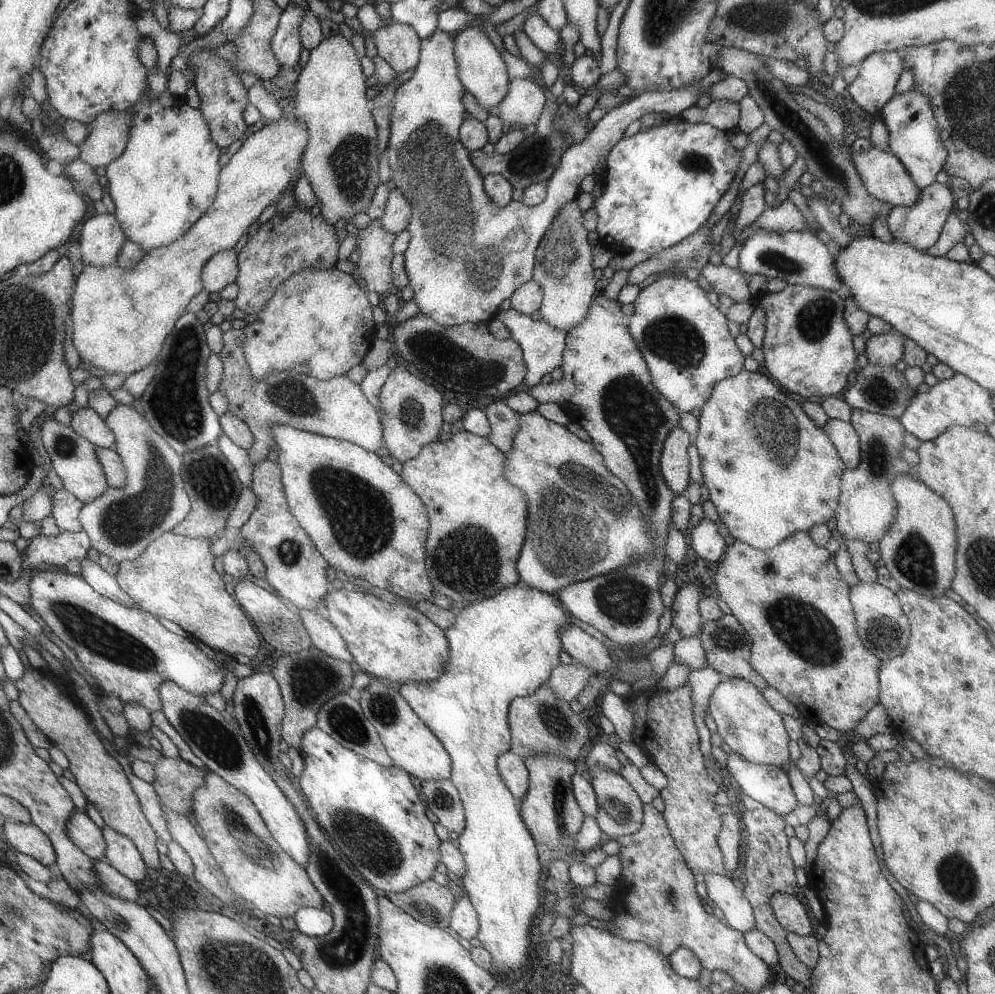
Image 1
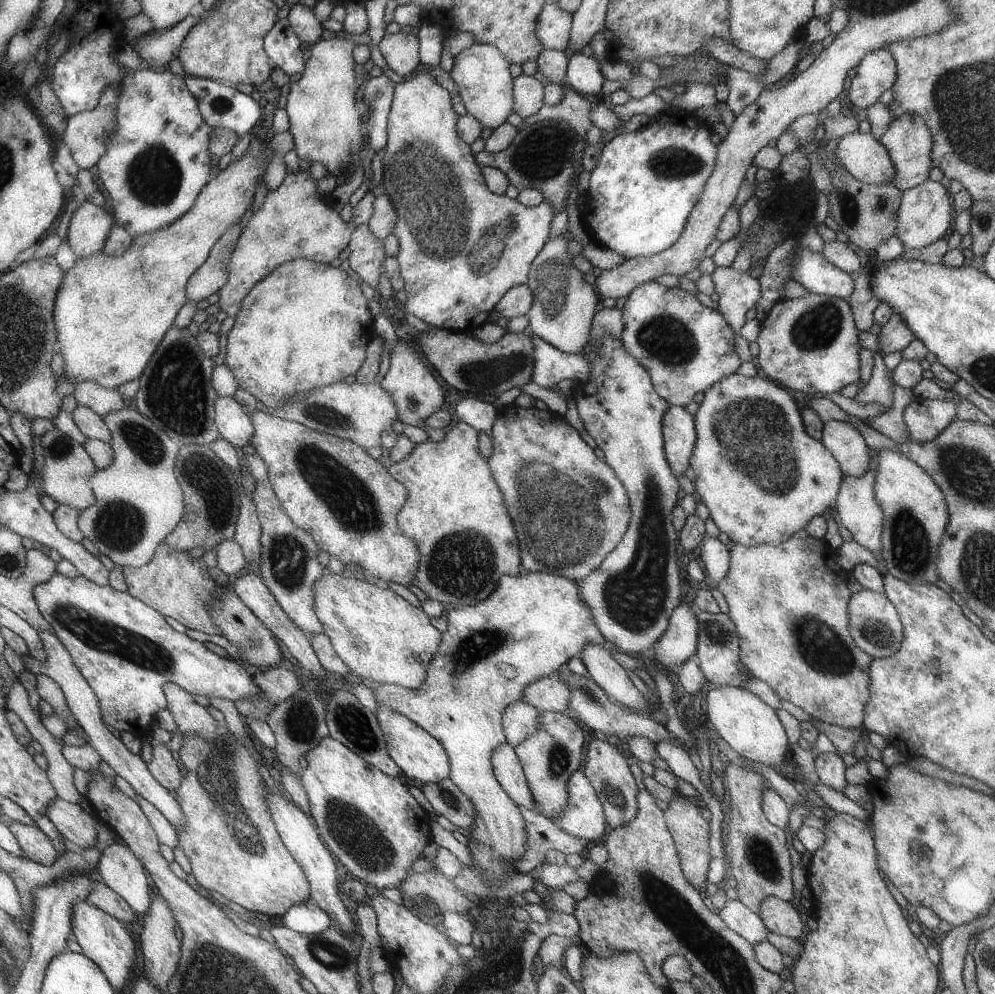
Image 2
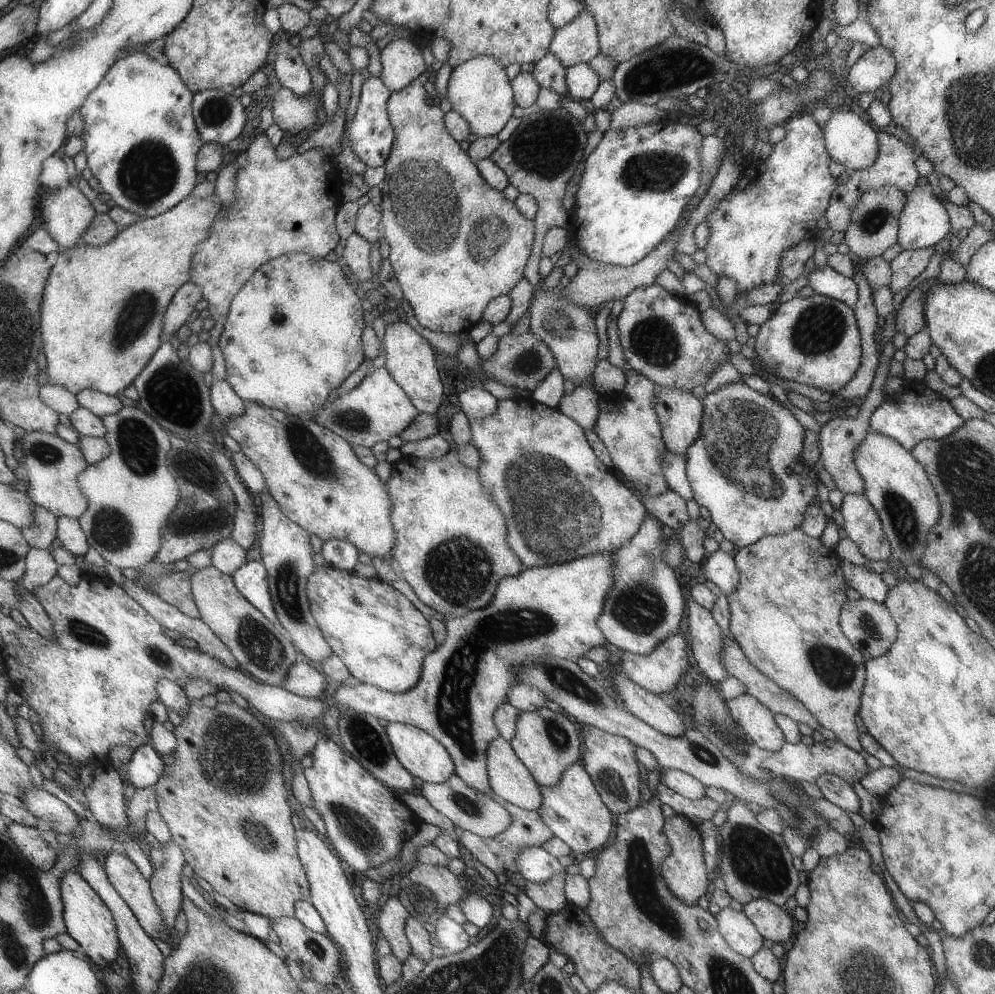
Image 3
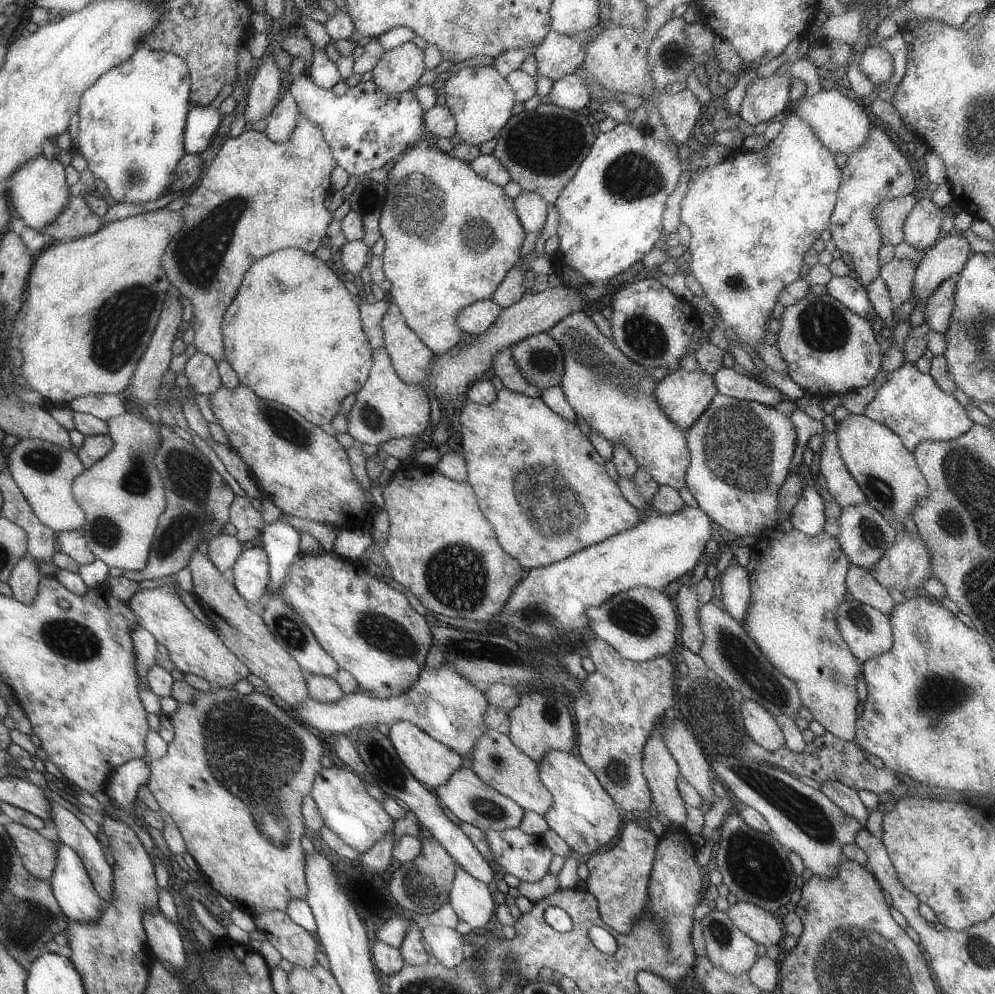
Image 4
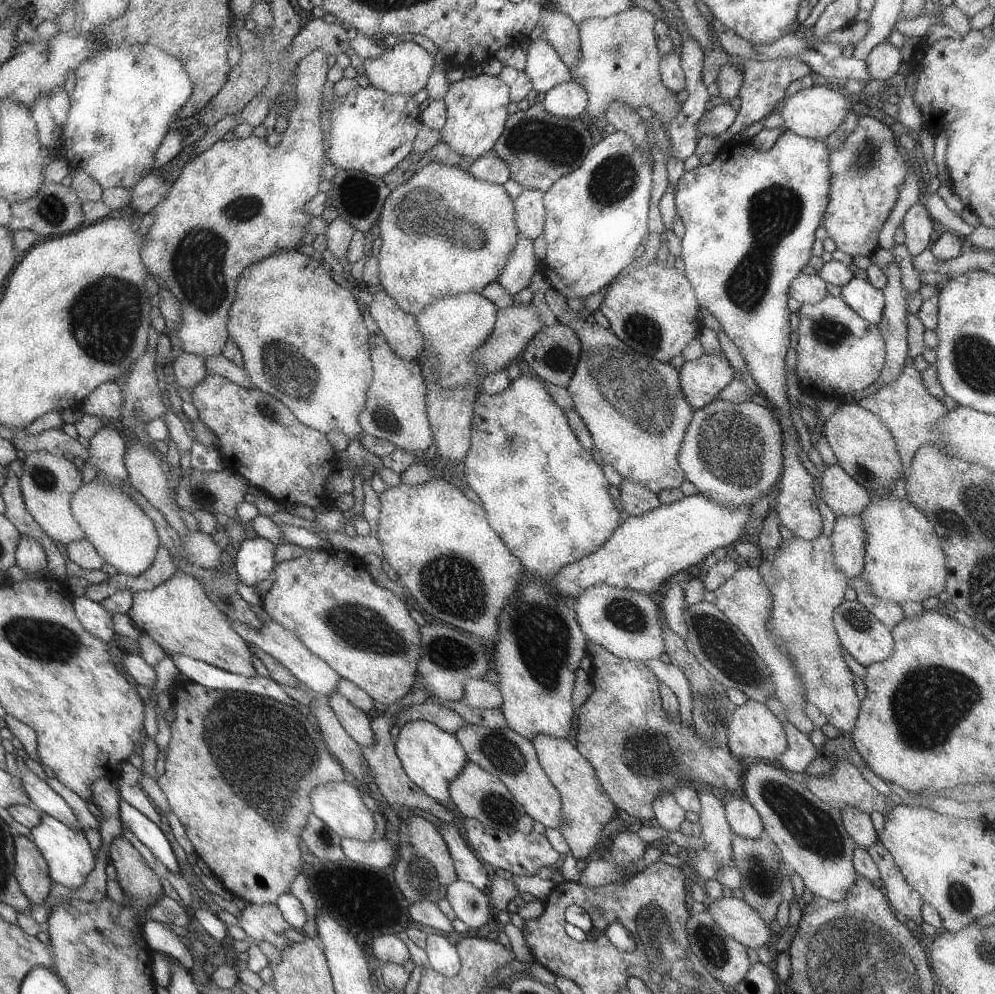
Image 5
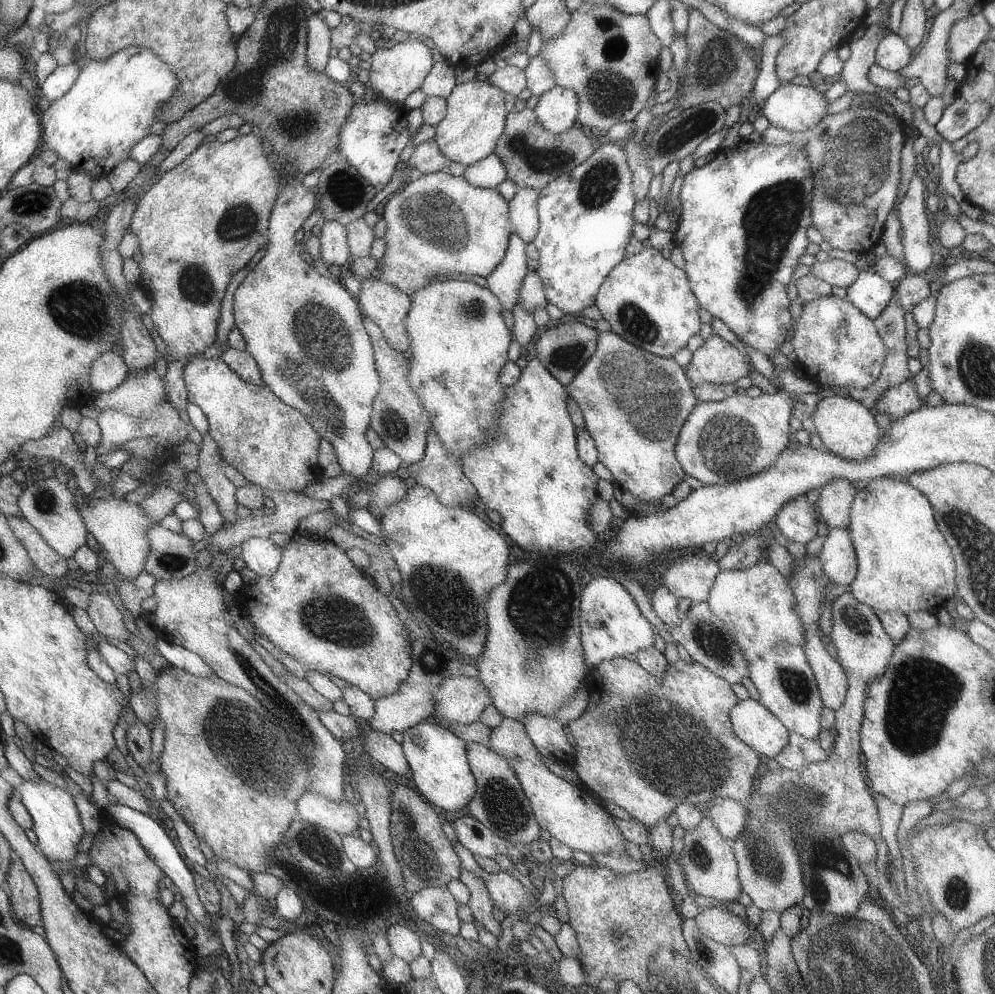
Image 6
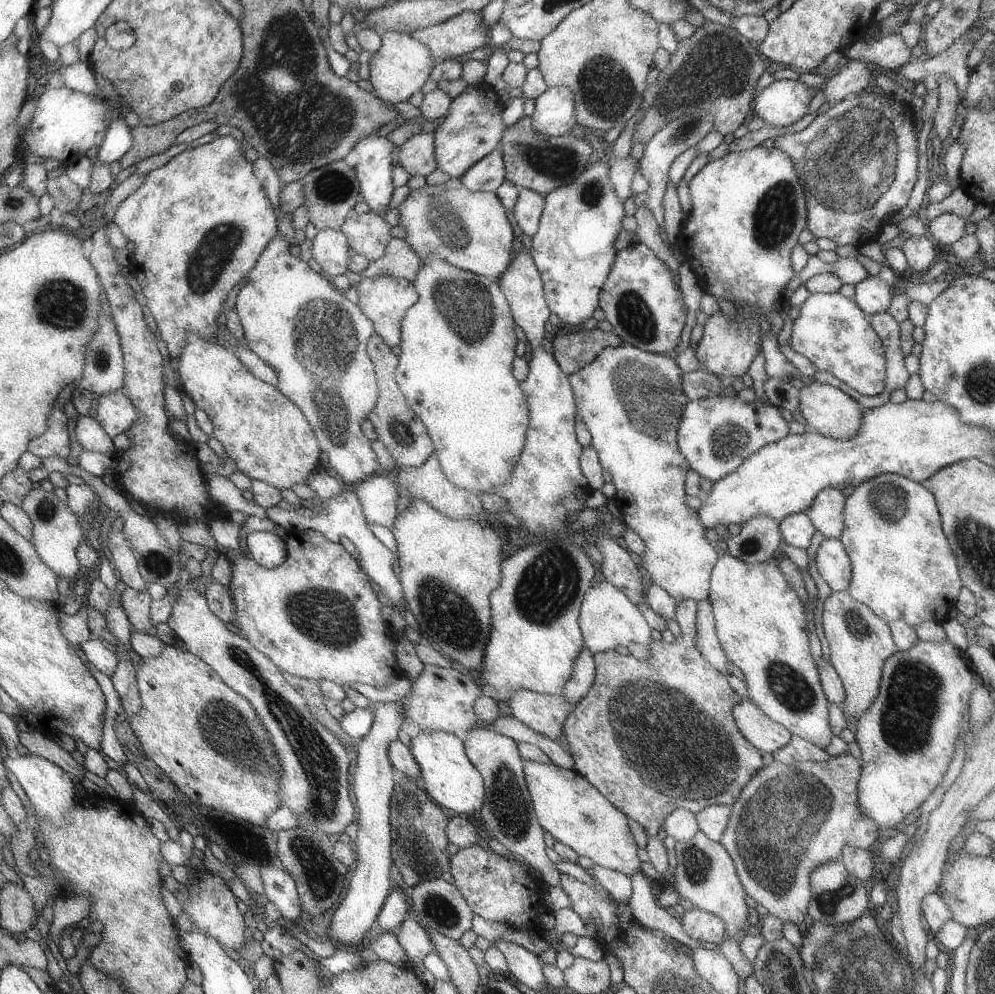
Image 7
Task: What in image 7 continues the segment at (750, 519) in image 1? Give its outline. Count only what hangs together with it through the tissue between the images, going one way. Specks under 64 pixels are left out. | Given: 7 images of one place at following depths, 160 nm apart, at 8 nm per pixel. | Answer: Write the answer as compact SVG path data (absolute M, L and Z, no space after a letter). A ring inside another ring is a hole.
M737 394L732 397L717 395L702 399L693 399L683 406L679 427L676 430L676 443L679 452L686 458L688 468L700 477L707 478L711 483L723 478L736 470L749 455L760 450L767 443L772 443L787 436L787 422L779 413L777 407L769 403L766 398L756 398L753 402L745 402Z

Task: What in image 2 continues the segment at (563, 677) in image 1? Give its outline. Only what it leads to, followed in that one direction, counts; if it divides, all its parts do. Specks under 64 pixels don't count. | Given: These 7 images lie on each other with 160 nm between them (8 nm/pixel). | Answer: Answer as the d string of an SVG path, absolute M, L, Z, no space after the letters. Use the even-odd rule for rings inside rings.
M557 673L549 674L529 684L521 700L528 701L541 712L565 712L571 696L568 684Z

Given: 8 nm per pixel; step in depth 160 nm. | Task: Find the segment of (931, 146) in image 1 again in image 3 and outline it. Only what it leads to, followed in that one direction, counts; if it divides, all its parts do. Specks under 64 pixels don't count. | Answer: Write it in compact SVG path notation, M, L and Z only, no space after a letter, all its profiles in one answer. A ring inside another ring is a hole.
M879 132L877 135L878 149L877 156L869 168L859 169L857 171L848 172L848 180L846 184L837 185L832 192L831 200L828 208L824 212L825 220L827 220L830 232L844 232L849 222L851 207L857 202L857 199L865 190L876 189L882 186L896 186L902 190L903 194L907 194L917 180L917 170L913 166L913 148L911 143L901 141L899 138L891 134Z

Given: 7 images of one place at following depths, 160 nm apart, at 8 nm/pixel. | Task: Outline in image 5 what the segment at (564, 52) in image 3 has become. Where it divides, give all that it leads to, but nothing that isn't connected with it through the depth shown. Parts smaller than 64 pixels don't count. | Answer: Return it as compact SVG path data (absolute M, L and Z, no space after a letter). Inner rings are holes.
M539 38L528 43L525 48L526 63L523 71L537 93L571 80L569 67L545 39Z

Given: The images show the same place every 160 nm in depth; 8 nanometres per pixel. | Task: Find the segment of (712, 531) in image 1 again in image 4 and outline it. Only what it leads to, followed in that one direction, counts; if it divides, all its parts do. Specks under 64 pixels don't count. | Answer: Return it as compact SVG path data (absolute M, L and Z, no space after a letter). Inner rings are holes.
M735 562L730 563L720 573L719 584L721 608L731 615L731 618L742 624L746 608L751 603L750 580L745 568Z

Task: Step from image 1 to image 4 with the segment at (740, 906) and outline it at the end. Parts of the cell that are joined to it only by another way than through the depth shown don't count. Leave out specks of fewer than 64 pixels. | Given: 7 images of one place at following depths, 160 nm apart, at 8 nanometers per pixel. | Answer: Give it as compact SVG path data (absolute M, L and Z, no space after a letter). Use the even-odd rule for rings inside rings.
M711 906L711 911L700 918L699 923L703 929L708 959L714 965L734 975L745 972L752 967L757 958L757 943L741 932L726 912L717 911Z

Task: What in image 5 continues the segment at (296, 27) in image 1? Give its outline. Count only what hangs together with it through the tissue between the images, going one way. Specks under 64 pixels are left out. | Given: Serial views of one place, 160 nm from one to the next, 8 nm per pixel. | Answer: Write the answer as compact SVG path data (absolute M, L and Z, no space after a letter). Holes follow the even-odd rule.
M369 84L366 87L357 85L342 97L341 104L331 112L329 127L331 146L330 160L337 163L340 169L355 169L363 171L377 178L383 178L395 167L402 168L411 150L411 142L417 136L421 121L419 120L419 104L413 100L413 96L406 94L389 94L378 89L375 85Z

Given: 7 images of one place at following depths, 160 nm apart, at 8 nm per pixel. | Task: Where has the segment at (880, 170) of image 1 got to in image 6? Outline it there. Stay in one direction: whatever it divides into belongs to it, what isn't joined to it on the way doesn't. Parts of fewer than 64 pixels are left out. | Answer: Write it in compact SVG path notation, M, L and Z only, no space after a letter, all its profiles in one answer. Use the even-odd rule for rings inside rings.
M781 84L762 103L761 114L771 126L800 133L825 116L827 101L813 86Z

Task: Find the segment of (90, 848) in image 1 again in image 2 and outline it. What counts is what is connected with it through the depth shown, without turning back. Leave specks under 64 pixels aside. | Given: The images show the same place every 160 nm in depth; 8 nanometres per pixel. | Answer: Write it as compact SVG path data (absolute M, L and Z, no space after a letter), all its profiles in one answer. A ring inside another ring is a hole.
M62 799L49 804L48 816L68 841L81 848L91 848L97 842L97 818L81 806Z

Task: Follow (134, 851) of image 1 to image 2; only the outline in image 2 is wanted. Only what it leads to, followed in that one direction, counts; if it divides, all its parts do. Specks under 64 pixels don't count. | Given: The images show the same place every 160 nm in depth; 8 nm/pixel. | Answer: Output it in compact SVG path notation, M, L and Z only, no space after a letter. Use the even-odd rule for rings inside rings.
M123 844L105 848L99 862L100 875L106 885L117 892L136 913L147 914L151 905L149 878L143 862Z

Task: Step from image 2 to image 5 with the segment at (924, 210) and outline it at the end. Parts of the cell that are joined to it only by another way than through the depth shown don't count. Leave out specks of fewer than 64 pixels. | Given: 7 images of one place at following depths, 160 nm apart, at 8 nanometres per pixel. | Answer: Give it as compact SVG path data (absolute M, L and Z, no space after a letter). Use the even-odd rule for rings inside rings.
M921 199L905 211L900 226L904 232L905 248L912 257L929 246L933 220Z

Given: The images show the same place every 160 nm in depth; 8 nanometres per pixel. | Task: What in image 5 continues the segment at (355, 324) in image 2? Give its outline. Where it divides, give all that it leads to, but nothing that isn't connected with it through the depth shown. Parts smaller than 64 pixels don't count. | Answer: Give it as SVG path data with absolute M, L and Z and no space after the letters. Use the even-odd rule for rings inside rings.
M296 250L274 254L248 266L239 279L237 298L229 315L228 331L230 332L230 338L239 345L239 348L242 348L245 359L244 366L248 370L253 388L261 389L284 402L303 424L316 428L325 434L338 430L353 440L355 435L359 434L360 438L365 436L364 428L360 423L360 416L365 410L368 392L376 375L374 360L372 359L371 332L368 329L364 308L355 291L349 291L343 288L341 284L337 284L331 277L332 275L333 272L325 263L321 264L321 262L317 262L315 257L307 256L307 254Z

